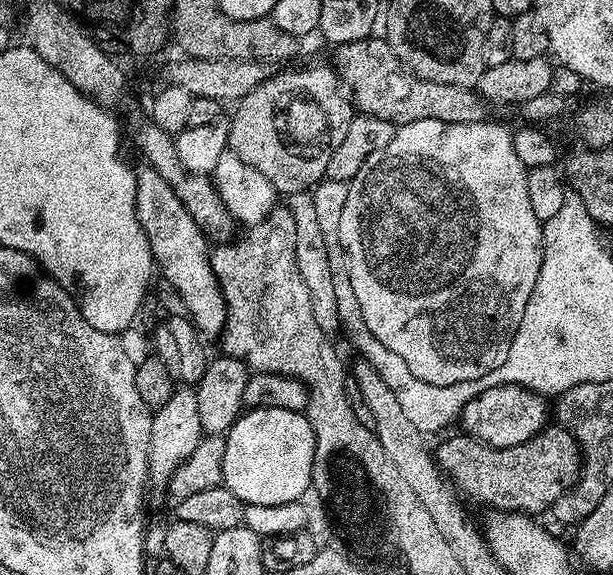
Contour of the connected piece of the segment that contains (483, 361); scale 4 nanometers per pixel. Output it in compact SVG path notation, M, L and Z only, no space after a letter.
M418 119L418 123L406 123L397 128L389 145L382 147L382 151L374 151L374 155L362 163L362 171L347 182L340 242L344 258L348 260L350 287L354 287L354 299L360 304L360 314L382 347L390 347L394 355L402 355L402 359L406 359L406 367L410 367L412 374L422 379L422 383L438 387L476 381L494 371L494 367L509 364L514 353L512 340L518 331L518 323L522 323L522 315L526 315L526 303L530 303L530 291L534 291L534 283L538 283L538 271L544 258L544 226L530 207L530 195L526 192L528 170L514 151L513 130L492 120L442 123L438 119Z

